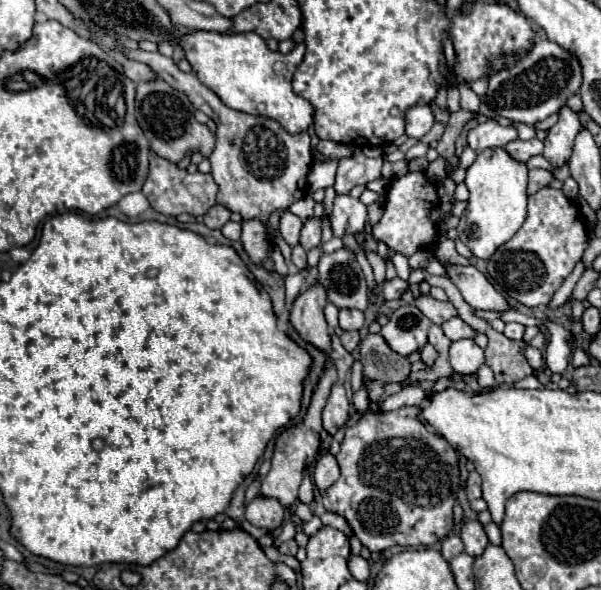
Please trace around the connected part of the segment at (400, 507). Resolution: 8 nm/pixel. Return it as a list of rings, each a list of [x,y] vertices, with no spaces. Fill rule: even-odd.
[[[407,406],[395,412],[365,414],[355,426],[349,426],[337,454],[341,478],[323,494],[325,510],[343,516],[353,534],[371,552],[381,552],[391,546],[431,546],[437,540],[443,540],[453,528],[453,504],[459,488],[459,458],[445,438],[427,432],[427,428],[417,420],[417,414],[419,406]]]

